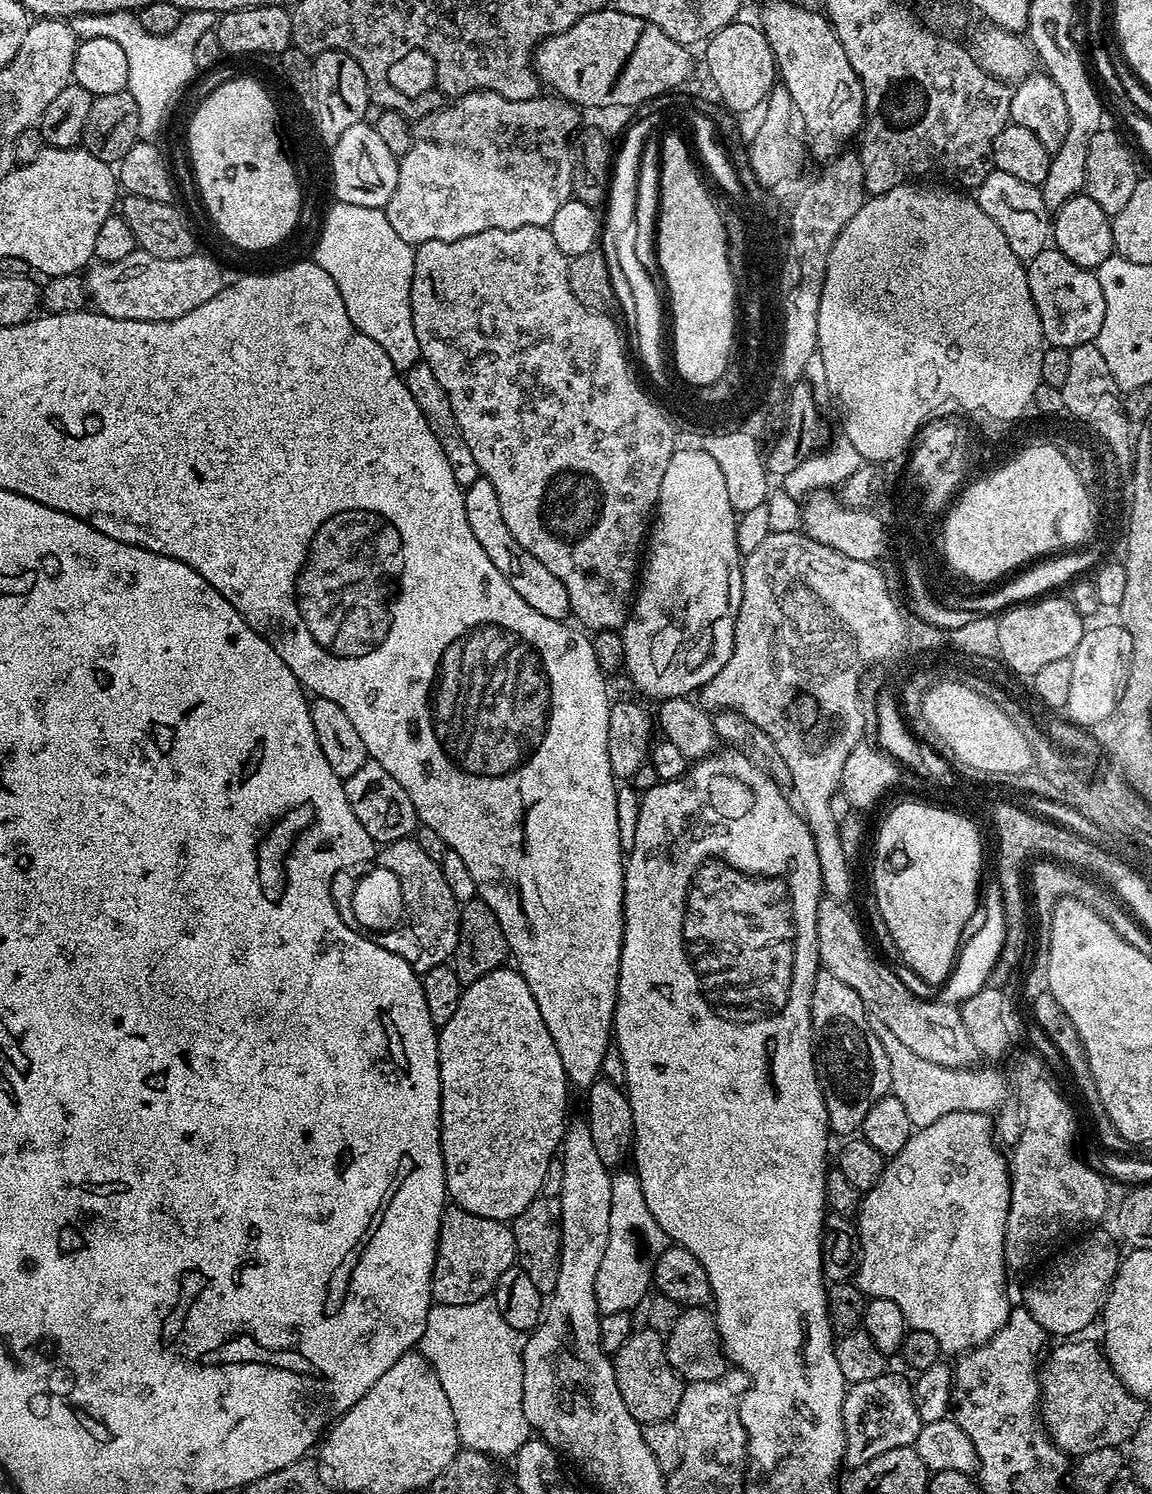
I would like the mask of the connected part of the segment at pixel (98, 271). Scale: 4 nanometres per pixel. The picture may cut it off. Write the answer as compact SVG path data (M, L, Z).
M134 251L119 262L93 263L86 272L91 307L103 316L119 320L173 320L190 314L194 306L210 302L224 289L226 277L216 260L197 254L163 260L149 252Z

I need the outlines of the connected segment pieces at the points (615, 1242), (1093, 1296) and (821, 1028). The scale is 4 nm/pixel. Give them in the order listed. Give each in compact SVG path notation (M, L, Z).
M617 1171L612 1176L610 1234L606 1242L606 1254L602 1254L602 1266L598 1266L598 1278L594 1278L596 1305L602 1309L603 1314L618 1314L620 1311L631 1313L632 1308L638 1307L640 1303L641 1307L645 1303L654 1284L652 1272L656 1269L658 1258L669 1246L668 1235L662 1230L662 1226L658 1226L658 1222L654 1222L654 1214L650 1214L650 1206L646 1206L646 1194L642 1194L640 1179L636 1177L635 1171Z
M1088 1238L1064 1253L1054 1266L1024 1290L1023 1305L1049 1335L1072 1338L1079 1335L1096 1317L1119 1268L1119 1255L1100 1238Z
M821 971L816 975L814 994L812 995L812 1038L816 1050L816 1075L820 1078L820 1089L824 1092L824 1105L828 1111L828 1126L833 1133L843 1138L859 1133L864 1127L866 1114L883 1096L889 1095L890 1062L886 1062L886 1050L882 1050L882 1042L874 1038L874 1030L870 1030L868 1021L870 1013L864 1007L862 998L846 986L834 974Z

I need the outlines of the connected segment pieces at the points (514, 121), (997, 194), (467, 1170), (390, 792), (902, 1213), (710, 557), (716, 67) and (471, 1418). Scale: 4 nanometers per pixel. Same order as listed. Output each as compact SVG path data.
M471 92L445 104L437 112L419 117L411 129L412 141L409 149L399 157L398 184L394 186L394 194L390 194L390 202L386 209L390 226L394 226L398 238L402 238L407 244L419 246L431 240L454 242L458 238L470 238L470 234L482 234L482 230L518 230L518 226L549 227L559 208L567 200L573 199L572 139L578 131L576 125L578 112L567 100L547 95L538 95L529 100L511 100L493 92Z
M994 170L988 175L986 182L975 189L974 199L978 206L982 206L982 210L986 210L989 218L994 218L998 230L1006 234L1010 250L1014 250L1020 260L1032 260L1042 254L1044 248L1049 247L1053 217L1037 185L1022 182L1022 178L1014 178L1014 174Z
M512 966L496 968L465 987L458 1010L439 1029L438 1054L440 1145L447 1199L470 1214L511 1222L542 1193L546 1166L564 1143L570 1093L558 1046L554 1046L546 1022L542 1022L542 1010L538 1010L538 1002L534 1002L534 994L530 994L519 970Z
M370 758L362 770L350 774L350 778L344 781L344 793L350 802L350 810L354 810L354 818L362 822L362 830L366 830L366 834L370 834L377 845L407 840L415 833L418 821L410 794L406 794L406 790L394 782L394 774L385 770L378 761Z
M955 1112L946 1114L946 1118L938 1118L938 1122L930 1122L930 1126L918 1128L902 1146L897 1156L891 1157L884 1165L884 1173L869 1192L863 1193L858 1213L858 1231L860 1234L860 1267L856 1269L854 1283L865 1297L877 1300L886 1298L902 1310L905 1325L909 1329L925 1332L938 1342L941 1353L956 1352L963 1354L982 1346L998 1329L1008 1321L1010 1303L1008 1304L1008 1275L1010 1269L1004 1263L1004 1239L1006 1238L1006 1222L1012 1201L1012 1178L1010 1164L999 1152L998 1141L994 1135L994 1120L987 1112Z
M682 446L677 447L662 478L658 511L646 540L646 559L638 576L630 615L622 629L624 668L638 691L655 698L688 698L699 693L704 684L730 662L744 577L736 541L737 519L738 512L732 507L718 462L701 449L687 453Z
M733 22L727 24L722 30L718 30L714 35L709 36L704 48L704 64L708 67L708 76L716 83L716 92L725 108L733 114L741 114L740 112L752 112L761 107L767 101L768 96L772 93L772 89L777 87L778 73L776 71L776 59L774 58L774 50L770 46L770 42L766 38L763 27L752 24L740 24L741 22Z
M485 1298L466 1306L436 1304L428 1311L426 1330L418 1348L438 1374L446 1398L450 1398L450 1410L454 1410L454 1422L458 1426L460 1443L464 1448L486 1452L493 1457L515 1457L516 1452L530 1438L526 1414L522 1410L522 1374L524 1373L525 1337L518 1330L502 1322L495 1299Z

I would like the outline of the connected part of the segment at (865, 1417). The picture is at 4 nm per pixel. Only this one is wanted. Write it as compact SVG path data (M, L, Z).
M886 1370L878 1378L869 1378L867 1382L847 1385L842 1402L842 1422L844 1423L843 1467L848 1470L870 1462L870 1458L878 1458L878 1454L886 1454L886 1450L913 1447L922 1427L914 1406L910 1380L892 1370Z

